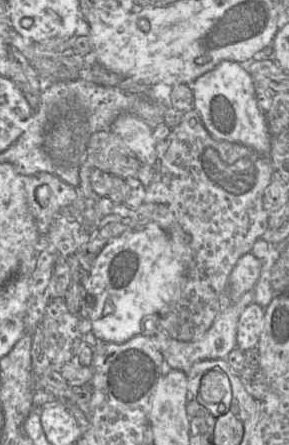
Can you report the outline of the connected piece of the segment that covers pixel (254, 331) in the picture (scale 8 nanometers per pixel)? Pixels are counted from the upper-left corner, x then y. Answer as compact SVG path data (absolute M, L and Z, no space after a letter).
M252 302L240 315L237 326L237 348L246 351L256 348L263 327L265 308Z

